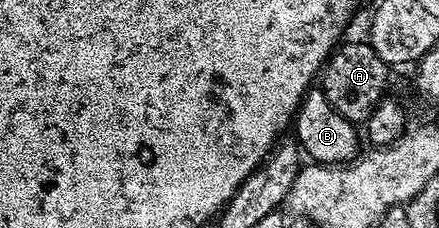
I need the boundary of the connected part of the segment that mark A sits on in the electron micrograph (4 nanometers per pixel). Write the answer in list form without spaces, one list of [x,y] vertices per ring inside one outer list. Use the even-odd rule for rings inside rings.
[[[342,43],[333,49],[333,55],[325,61],[325,67],[319,77],[319,88],[324,92],[327,102],[353,125],[360,125],[368,120],[377,104],[386,95],[385,87],[389,84],[390,65],[375,54],[373,45]]]

